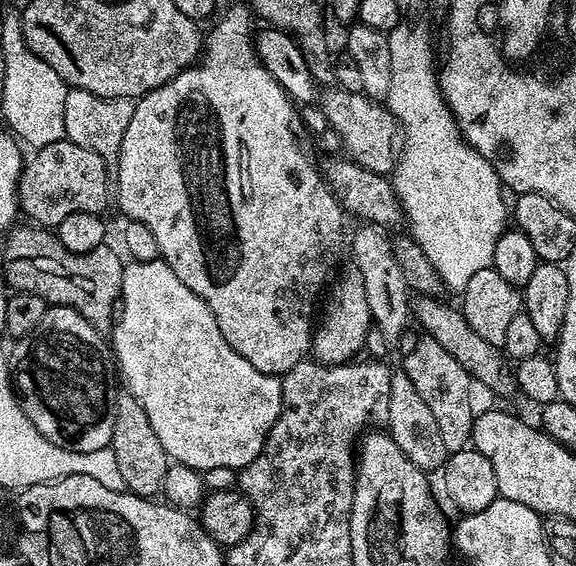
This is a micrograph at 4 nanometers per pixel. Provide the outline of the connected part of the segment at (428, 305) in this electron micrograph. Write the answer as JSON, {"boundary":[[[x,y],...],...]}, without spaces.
{"boundary":[[[423,296],[418,301],[420,302],[415,302],[413,306],[413,318],[415,322],[419,321],[418,329],[426,337],[437,340],[437,344],[441,344],[441,348],[445,348],[445,352],[449,352],[449,356],[453,356],[453,360],[457,360],[457,364],[461,364],[461,368],[465,368],[465,372],[478,385],[480,382],[481,385],[488,386],[495,394],[503,394],[507,389],[512,389],[513,370],[502,349],[489,344],[489,340],[481,340],[481,336],[477,336],[473,328],[469,328],[462,309],[455,307],[454,310],[438,297]]]}

